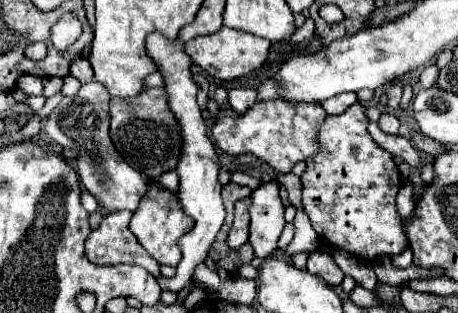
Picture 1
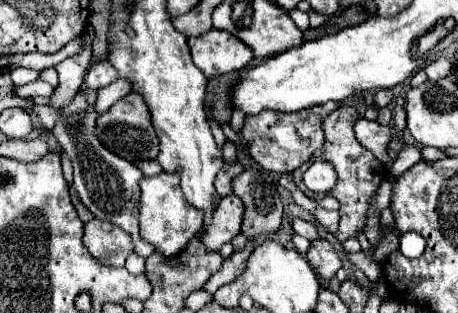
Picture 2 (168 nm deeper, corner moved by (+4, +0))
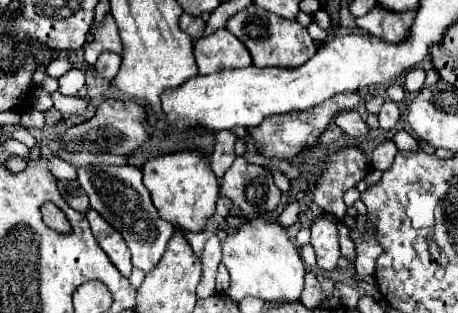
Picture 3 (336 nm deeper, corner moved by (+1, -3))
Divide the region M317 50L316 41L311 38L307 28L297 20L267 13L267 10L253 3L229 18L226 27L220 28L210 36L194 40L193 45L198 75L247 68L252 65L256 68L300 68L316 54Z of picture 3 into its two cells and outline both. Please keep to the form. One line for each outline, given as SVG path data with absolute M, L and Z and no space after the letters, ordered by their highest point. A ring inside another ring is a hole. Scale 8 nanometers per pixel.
M253 3L229 18L226 27L245 44L251 54L252 65L256 68L300 68L318 50L318 45L309 35L307 28L299 24L297 20L284 19L276 14L267 13L267 10Z
M227 27L220 28L210 36L194 40L193 54L198 75L252 66L249 50Z

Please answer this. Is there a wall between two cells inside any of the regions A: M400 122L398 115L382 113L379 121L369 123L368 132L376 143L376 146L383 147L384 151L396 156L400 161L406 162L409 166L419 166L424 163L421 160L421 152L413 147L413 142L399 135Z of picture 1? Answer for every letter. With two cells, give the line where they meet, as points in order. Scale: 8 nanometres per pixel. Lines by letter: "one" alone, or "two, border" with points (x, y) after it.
A: two, border (377, 121), (377, 125), (381, 130), (390, 134), (398, 134)

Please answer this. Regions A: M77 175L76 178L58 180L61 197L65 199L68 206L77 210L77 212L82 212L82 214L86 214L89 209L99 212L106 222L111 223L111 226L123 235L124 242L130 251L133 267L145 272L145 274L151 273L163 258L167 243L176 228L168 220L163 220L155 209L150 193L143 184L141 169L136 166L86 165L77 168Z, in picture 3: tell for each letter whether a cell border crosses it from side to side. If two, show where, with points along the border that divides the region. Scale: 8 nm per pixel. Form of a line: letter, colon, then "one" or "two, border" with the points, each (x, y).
A: two, border (75, 178), (86, 194), (90, 208)

